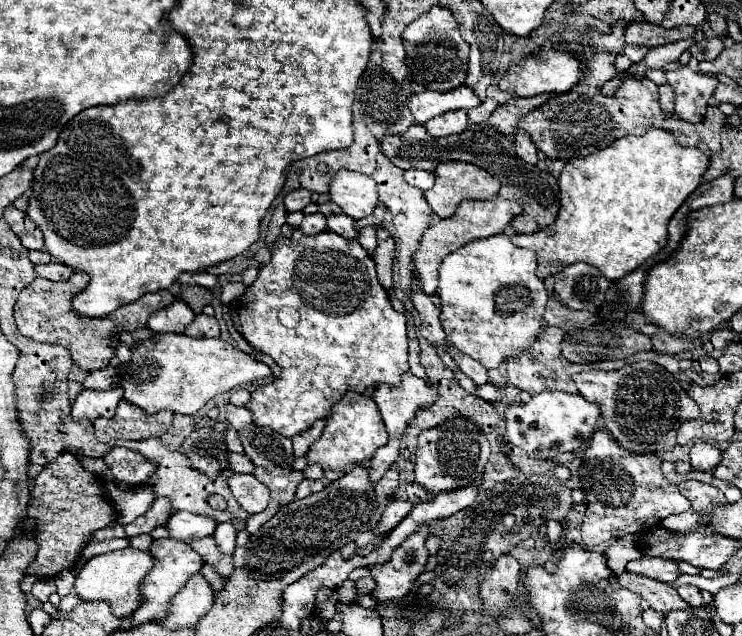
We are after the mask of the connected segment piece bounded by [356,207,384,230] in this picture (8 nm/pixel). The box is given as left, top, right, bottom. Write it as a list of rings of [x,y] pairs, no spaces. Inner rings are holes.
[[[378,207],[370,217],[366,217],[366,219],[360,219],[358,221],[358,225],[356,225],[356,228],[358,230],[361,230],[362,227],[366,227],[366,225],[380,225],[384,221],[384,209],[382,207]]]

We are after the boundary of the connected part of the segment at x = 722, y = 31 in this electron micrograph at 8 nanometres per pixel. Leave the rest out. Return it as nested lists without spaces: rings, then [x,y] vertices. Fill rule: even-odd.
[[[710,13],[710,15],[706,17],[706,21],[708,21],[708,25],[710,25],[720,37],[726,35],[726,21],[724,21],[722,15],[718,15],[718,13]]]

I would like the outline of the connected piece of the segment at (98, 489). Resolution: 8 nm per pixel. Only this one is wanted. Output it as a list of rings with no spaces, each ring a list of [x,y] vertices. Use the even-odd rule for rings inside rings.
[[[60,453],[52,465],[46,465],[34,481],[32,499],[26,511],[28,519],[36,521],[34,539],[38,545],[32,567],[26,567],[26,575],[52,579],[64,569],[74,569],[80,551],[90,541],[90,535],[116,521],[112,503],[104,501],[100,479],[86,471],[78,457],[72,453]]]

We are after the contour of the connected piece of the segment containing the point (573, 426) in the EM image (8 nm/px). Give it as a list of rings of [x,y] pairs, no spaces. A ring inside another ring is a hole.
[[[544,391],[530,397],[528,403],[506,403],[504,421],[508,439],[524,449],[534,459],[554,459],[558,453],[582,449],[582,441],[596,431],[600,409],[584,401],[582,395],[568,395],[564,391]]]

